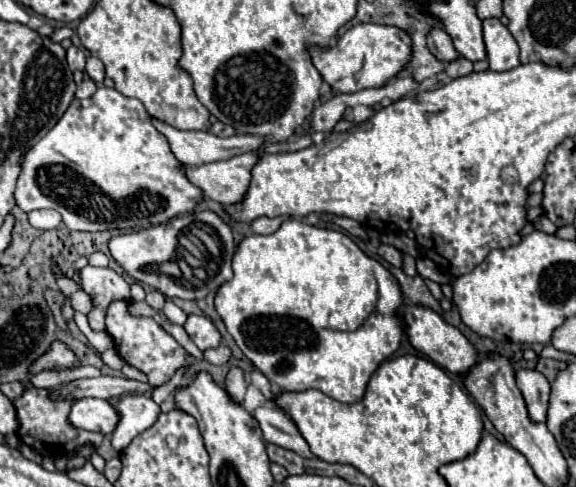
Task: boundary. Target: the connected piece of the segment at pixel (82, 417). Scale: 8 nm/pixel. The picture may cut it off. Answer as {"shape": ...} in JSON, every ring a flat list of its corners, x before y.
{"shape":[[78,399,72,405,68,421,74,427,82,427,86,431,112,433,120,421,118,411,106,399]]}

